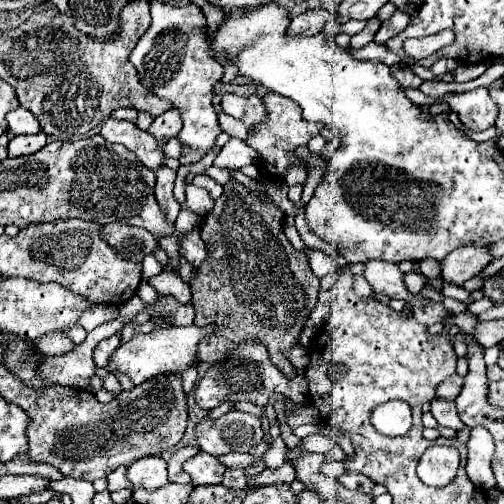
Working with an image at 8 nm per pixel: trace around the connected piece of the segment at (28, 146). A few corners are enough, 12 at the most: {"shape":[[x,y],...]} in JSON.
{"shape":[[16,135],[8,157],[32,155],[46,145],[46,135]]}

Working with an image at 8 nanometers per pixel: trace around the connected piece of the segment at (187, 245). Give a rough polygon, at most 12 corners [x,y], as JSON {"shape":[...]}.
{"shape":[[198,229],[180,241],[180,253],[192,267],[208,257]]}

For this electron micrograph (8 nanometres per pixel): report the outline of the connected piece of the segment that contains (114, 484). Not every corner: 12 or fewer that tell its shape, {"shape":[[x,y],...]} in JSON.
{"shape":[[124,467],[114,469],[108,479],[108,491],[130,487],[124,479]]}

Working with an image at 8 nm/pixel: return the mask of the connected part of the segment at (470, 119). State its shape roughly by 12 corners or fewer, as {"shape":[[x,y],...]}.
{"shape":[[486,87],[442,99],[468,131],[496,123],[498,105]]}

